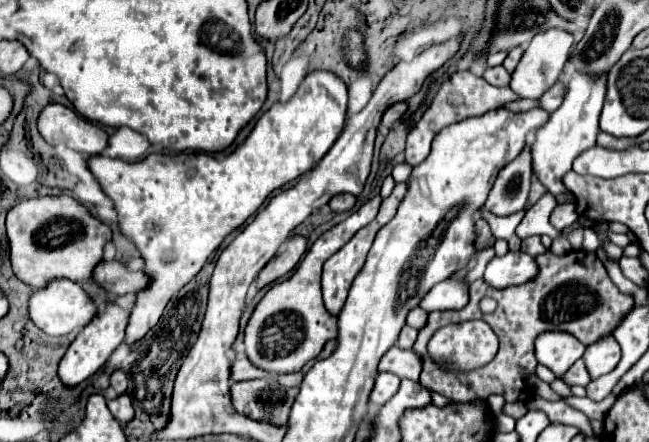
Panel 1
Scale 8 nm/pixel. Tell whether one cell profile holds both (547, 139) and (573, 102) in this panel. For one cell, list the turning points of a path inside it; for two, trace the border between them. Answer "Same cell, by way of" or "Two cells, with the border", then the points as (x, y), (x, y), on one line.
Same cell, by way of (557, 121)

